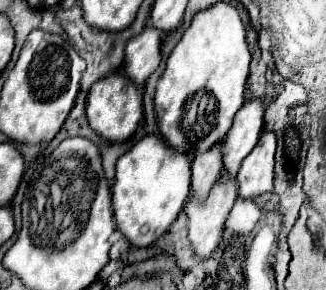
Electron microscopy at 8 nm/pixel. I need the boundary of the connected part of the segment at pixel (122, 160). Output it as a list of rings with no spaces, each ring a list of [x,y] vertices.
[[[145,135],[125,155],[119,157],[115,183],[113,183],[113,189],[111,189],[113,191],[113,207],[117,207],[117,211],[115,211],[117,227],[131,241],[131,245],[135,245],[135,247],[151,245],[177,219],[179,211],[183,209],[185,197],[189,193],[189,183],[191,183],[191,169],[189,169],[189,165],[191,165],[191,161],[189,161],[185,151],[167,145],[157,135]]]

